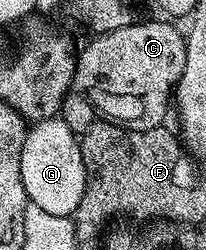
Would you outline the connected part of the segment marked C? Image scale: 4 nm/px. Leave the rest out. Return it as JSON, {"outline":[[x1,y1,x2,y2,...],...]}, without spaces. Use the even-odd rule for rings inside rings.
{"outline":[[134,20,126,28,114,28,114,32,95,35,76,55,74,86,85,94,105,119,125,126,127,130,149,130,165,125,164,113,170,110,170,99,176,83,186,68,186,38,172,20,166,22,140,22]]}

